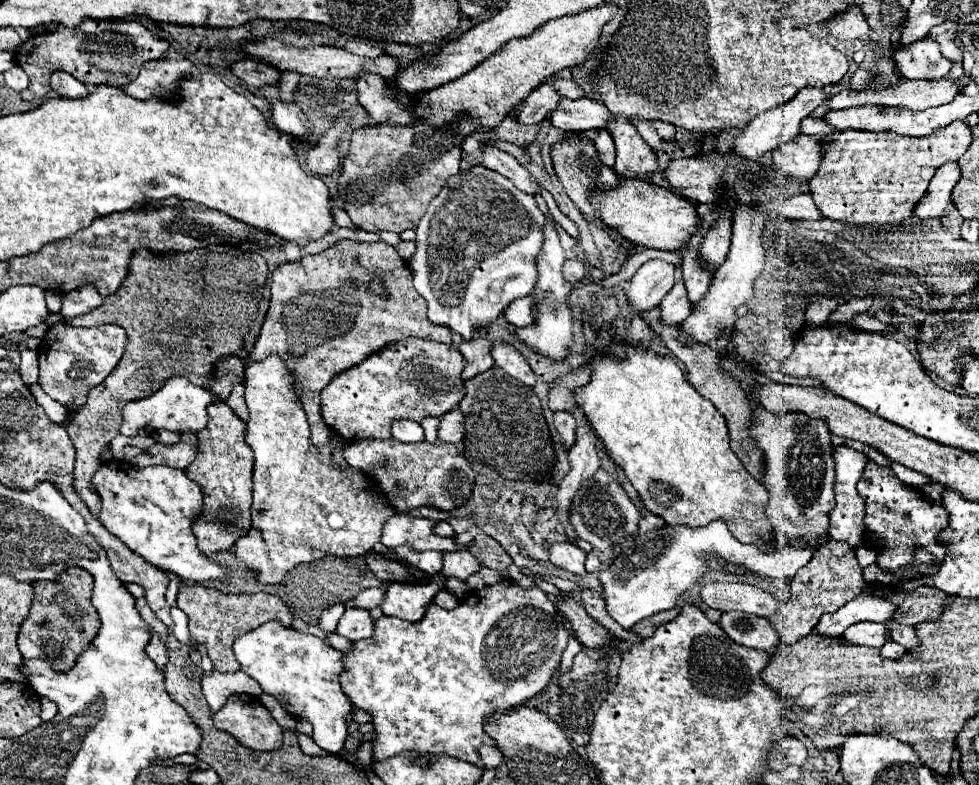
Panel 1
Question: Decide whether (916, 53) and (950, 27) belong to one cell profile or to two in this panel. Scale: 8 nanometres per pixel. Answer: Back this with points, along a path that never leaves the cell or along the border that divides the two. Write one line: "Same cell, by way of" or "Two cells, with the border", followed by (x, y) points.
Two cells, with the border (929, 35), (930, 39), (933, 39), (938, 44), (941, 54), (945, 58), (952, 60), (955, 64)

